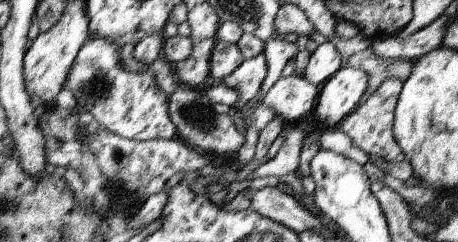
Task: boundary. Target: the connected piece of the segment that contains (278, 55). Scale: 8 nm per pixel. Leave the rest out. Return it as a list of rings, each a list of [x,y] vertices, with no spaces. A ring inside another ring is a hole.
[[[273,38],[264,43],[264,51],[267,60],[267,76],[260,87],[261,92],[259,96],[258,106],[262,103],[263,98],[271,89],[271,86],[281,78],[281,72],[285,67],[287,61],[292,59],[297,52],[296,42],[287,42],[283,38]]]

